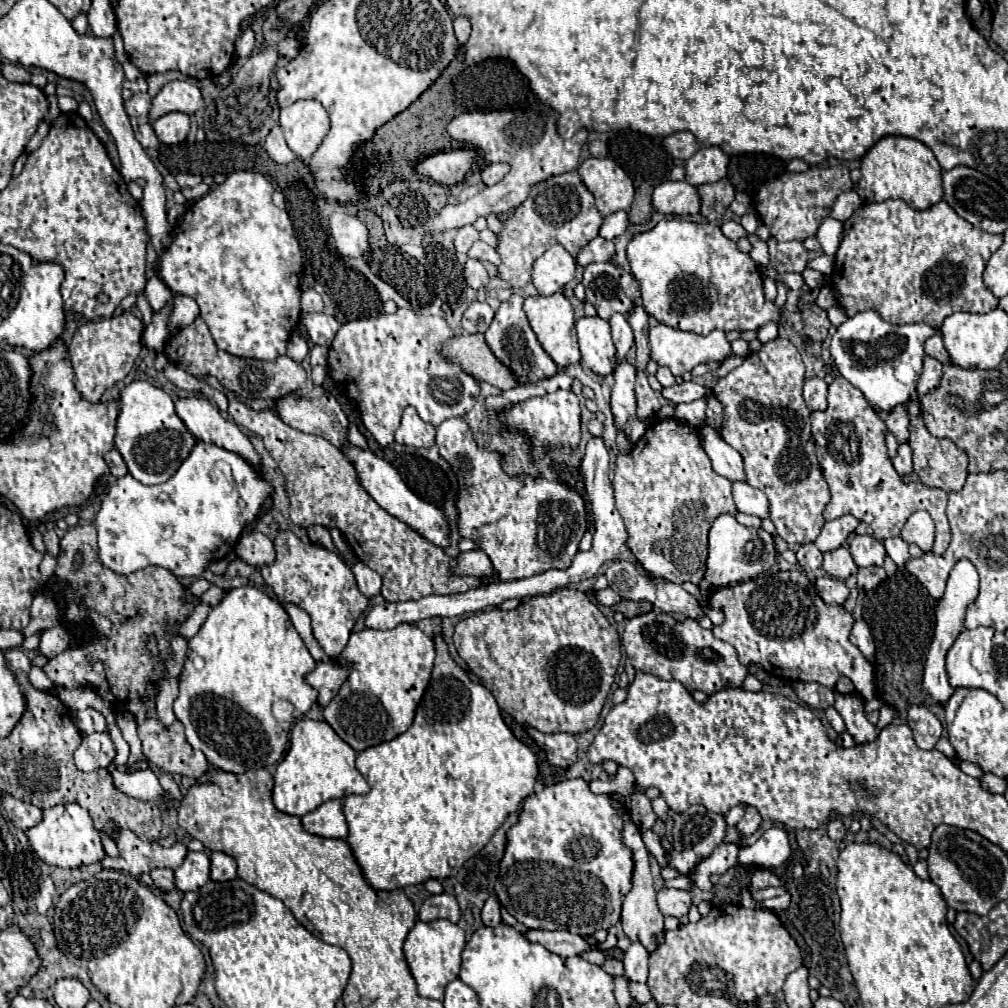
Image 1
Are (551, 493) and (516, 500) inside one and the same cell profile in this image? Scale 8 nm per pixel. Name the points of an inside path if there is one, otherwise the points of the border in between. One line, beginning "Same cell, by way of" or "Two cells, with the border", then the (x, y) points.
Same cell, by way of (535, 490), (531, 498)

